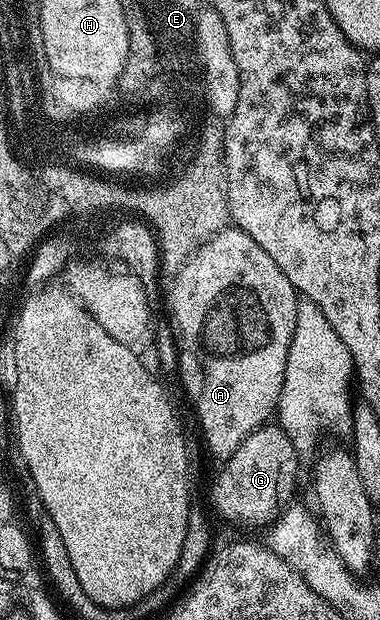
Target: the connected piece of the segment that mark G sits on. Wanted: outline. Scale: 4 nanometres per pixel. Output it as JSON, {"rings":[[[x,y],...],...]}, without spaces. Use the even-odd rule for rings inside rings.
{"rings":[[[268,424],[262,426],[253,436],[249,436],[233,452],[231,458],[222,463],[223,471],[215,478],[215,483],[211,486],[211,502],[215,505],[215,510],[227,522],[232,522],[235,526],[260,526],[266,528],[292,505],[295,494],[295,481],[299,478],[299,465],[301,459],[299,453],[293,448],[287,433],[278,424]]]}

